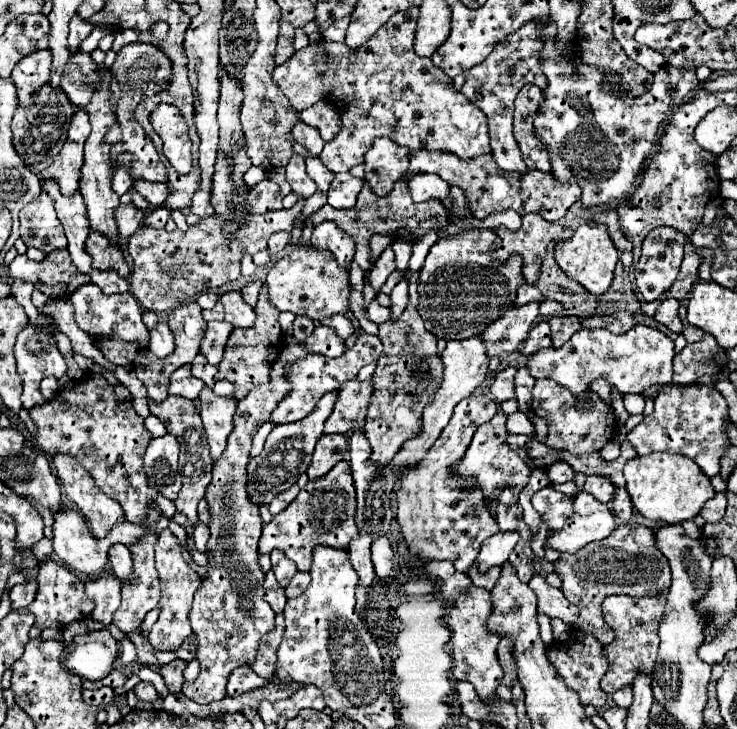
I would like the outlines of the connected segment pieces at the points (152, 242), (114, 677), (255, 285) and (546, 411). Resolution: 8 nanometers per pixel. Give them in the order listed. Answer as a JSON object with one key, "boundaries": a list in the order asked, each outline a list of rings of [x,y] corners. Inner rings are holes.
{"boundaries":[[[[300,198],[298,204],[288,210],[276,210],[262,216],[246,216],[236,226],[224,218],[208,216],[202,218],[196,226],[190,226],[186,234],[178,228],[166,232],[140,226],[128,240],[128,256],[132,260],[130,292],[146,310],[160,314],[174,310],[178,304],[184,304],[182,300],[198,298],[208,288],[220,288],[240,276],[240,260],[244,254],[264,250],[270,234],[274,232],[290,232],[302,206],[304,200]],[[222,232],[228,232],[230,238],[226,238]]],[[[112,670],[108,676],[102,680],[95,681],[94,684],[88,680],[82,682],[82,688],[90,688],[90,690],[98,690],[102,686],[110,686],[112,688],[121,687],[124,682],[127,681],[127,678],[118,670]]],[[[256,280],[256,282],[250,282],[248,286],[244,286],[244,288],[240,290],[242,296],[244,296],[244,300],[246,300],[250,306],[254,306],[254,304],[258,302],[258,292],[260,292],[260,288],[262,288],[262,282]]],[[[536,380],[532,390],[532,410],[536,416],[548,422],[548,434],[544,444],[556,450],[568,450],[572,454],[586,454],[602,450],[602,446],[614,438],[616,432],[616,418],[604,400],[592,390],[586,390],[580,398],[576,398],[568,388],[552,382],[552,380]]]]}

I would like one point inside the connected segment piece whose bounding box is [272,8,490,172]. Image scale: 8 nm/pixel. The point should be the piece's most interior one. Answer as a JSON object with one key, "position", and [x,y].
{"position":[384,89]}

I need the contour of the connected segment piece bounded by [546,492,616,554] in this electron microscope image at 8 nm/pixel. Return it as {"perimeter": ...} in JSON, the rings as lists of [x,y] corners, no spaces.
{"perimeter":[[[580,492],[574,498],[572,512],[574,514],[568,518],[562,530],[548,534],[546,538],[548,548],[576,554],[588,542],[604,540],[616,528],[616,520],[610,508],[592,498],[592,494]]]}

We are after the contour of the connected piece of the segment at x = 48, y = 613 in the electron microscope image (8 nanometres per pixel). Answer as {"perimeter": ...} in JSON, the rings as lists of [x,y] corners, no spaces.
{"perimeter":[[[46,560],[40,564],[38,572],[38,592],[34,602],[28,606],[28,610],[36,616],[38,628],[66,628],[70,622],[84,620],[92,614],[94,606],[92,600],[84,594],[84,582],[76,574],[72,574],[68,568],[64,568],[56,560]]]}

